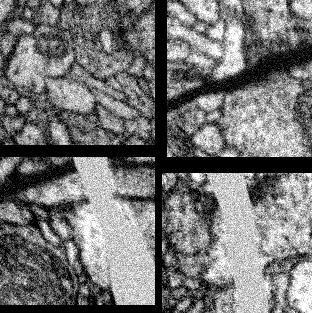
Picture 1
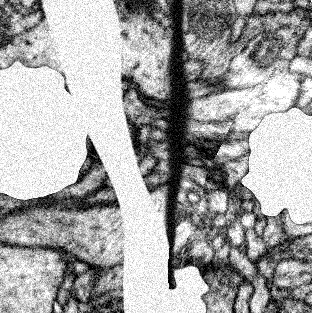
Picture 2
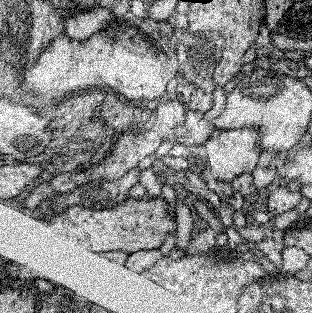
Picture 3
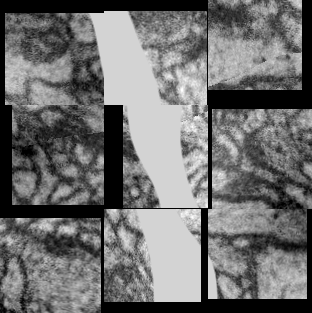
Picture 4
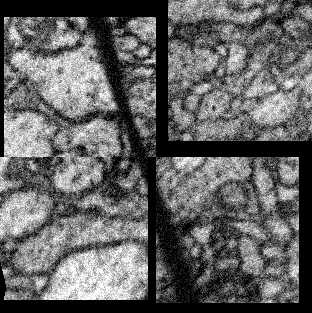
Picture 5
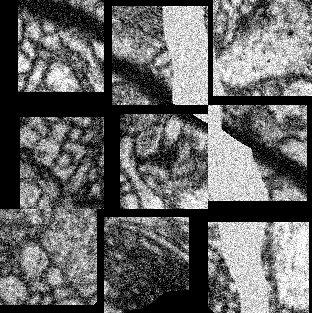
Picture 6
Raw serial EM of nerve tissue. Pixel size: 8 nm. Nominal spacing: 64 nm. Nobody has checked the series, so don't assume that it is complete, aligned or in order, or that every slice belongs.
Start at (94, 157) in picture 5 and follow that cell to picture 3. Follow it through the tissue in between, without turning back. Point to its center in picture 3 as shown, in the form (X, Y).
(2, 186)

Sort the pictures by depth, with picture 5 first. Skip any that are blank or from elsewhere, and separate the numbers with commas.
5, 1, 6, 2, 4, 3

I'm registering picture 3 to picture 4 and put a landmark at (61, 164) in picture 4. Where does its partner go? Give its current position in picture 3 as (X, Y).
(257, 236)

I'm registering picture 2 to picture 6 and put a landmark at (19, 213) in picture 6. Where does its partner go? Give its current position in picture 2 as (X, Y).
(266, 305)

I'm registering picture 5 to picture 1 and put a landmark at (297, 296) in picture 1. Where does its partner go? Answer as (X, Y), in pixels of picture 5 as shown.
(109, 151)

